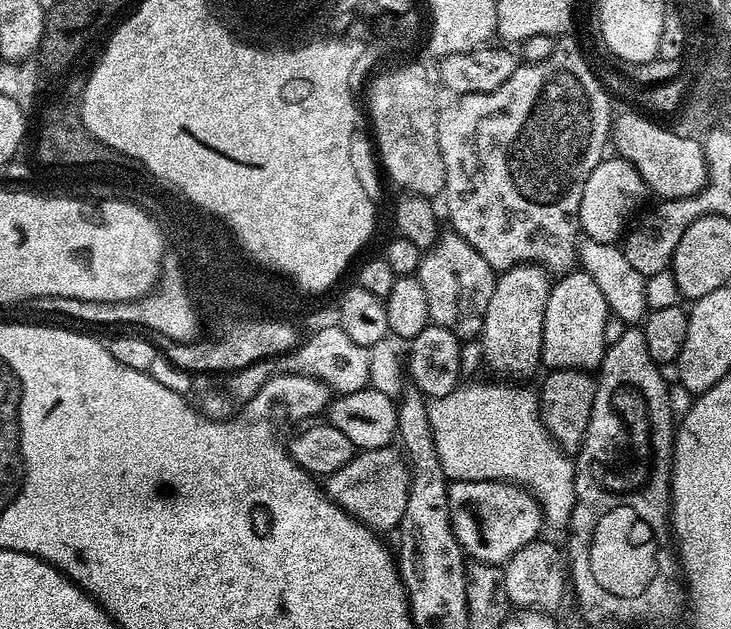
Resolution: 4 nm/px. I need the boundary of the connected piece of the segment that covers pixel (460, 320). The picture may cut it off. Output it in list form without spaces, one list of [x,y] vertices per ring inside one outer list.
[[[451,230],[445,231],[432,248],[427,249],[421,255],[418,275],[422,282],[422,290],[426,290],[426,306],[428,307],[428,319],[431,323],[449,328],[461,341],[479,337],[480,328],[484,325],[486,306],[490,306],[490,294],[494,294],[497,273],[488,265],[486,258],[466,242],[458,233]]]

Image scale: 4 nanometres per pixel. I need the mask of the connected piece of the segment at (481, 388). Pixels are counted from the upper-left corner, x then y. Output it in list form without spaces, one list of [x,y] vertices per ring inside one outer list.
[[[476,380],[473,384],[467,384],[467,382],[461,383],[453,392],[446,394],[442,398],[438,398],[433,401],[432,410],[435,415],[442,414],[449,416],[448,429],[443,432],[440,426],[433,427],[432,437],[436,443],[436,449],[438,450],[438,458],[442,462],[442,470],[449,481],[455,480],[501,480],[508,481],[511,484],[519,485],[521,488],[528,489],[540,504],[540,509],[543,512],[543,523],[548,528],[564,528],[568,524],[568,519],[572,516],[572,511],[577,511],[578,505],[576,502],[575,494],[575,474],[576,466],[573,457],[569,453],[565,452],[555,440],[552,439],[552,435],[546,430],[544,423],[540,421],[540,397],[535,391],[532,392],[528,388],[523,388],[523,383],[520,382],[500,382],[504,384],[483,384],[482,381]]]

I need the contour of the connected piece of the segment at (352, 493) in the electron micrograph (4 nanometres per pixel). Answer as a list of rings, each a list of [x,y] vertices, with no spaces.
[[[395,447],[370,448],[360,450],[353,455],[342,470],[330,474],[326,478],[326,494],[342,510],[346,510],[351,516],[355,516],[360,523],[372,529],[377,534],[385,534],[393,528],[399,529],[402,518],[406,514],[406,498],[410,490],[410,478],[412,473],[408,470],[408,461]]]

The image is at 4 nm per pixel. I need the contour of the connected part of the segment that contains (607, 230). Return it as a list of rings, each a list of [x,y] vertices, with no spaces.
[[[608,156],[600,160],[586,180],[582,202],[579,204],[577,223],[583,235],[596,243],[617,243],[627,229],[626,222],[630,213],[637,208],[642,196],[646,193],[647,184],[635,165],[617,156]]]

